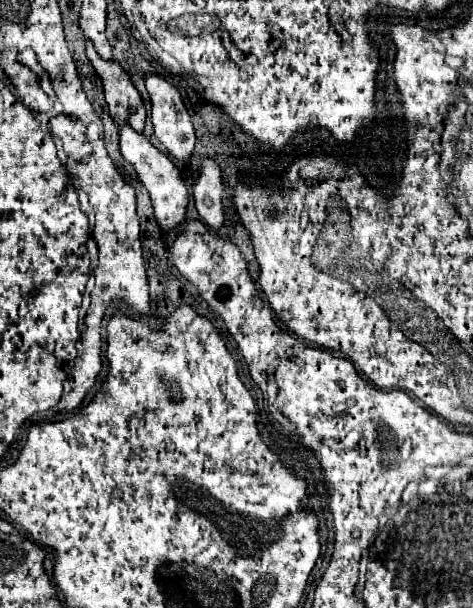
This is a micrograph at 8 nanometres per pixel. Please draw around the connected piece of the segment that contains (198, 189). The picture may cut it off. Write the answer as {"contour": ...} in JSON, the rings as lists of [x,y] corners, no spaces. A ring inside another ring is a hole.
{"contour":[[[207,158],[203,160],[203,170],[195,180],[193,186],[193,196],[195,196],[195,206],[203,222],[207,226],[221,230],[227,222],[225,218],[225,208],[223,208],[223,182],[221,182],[221,170],[219,166]]]}

